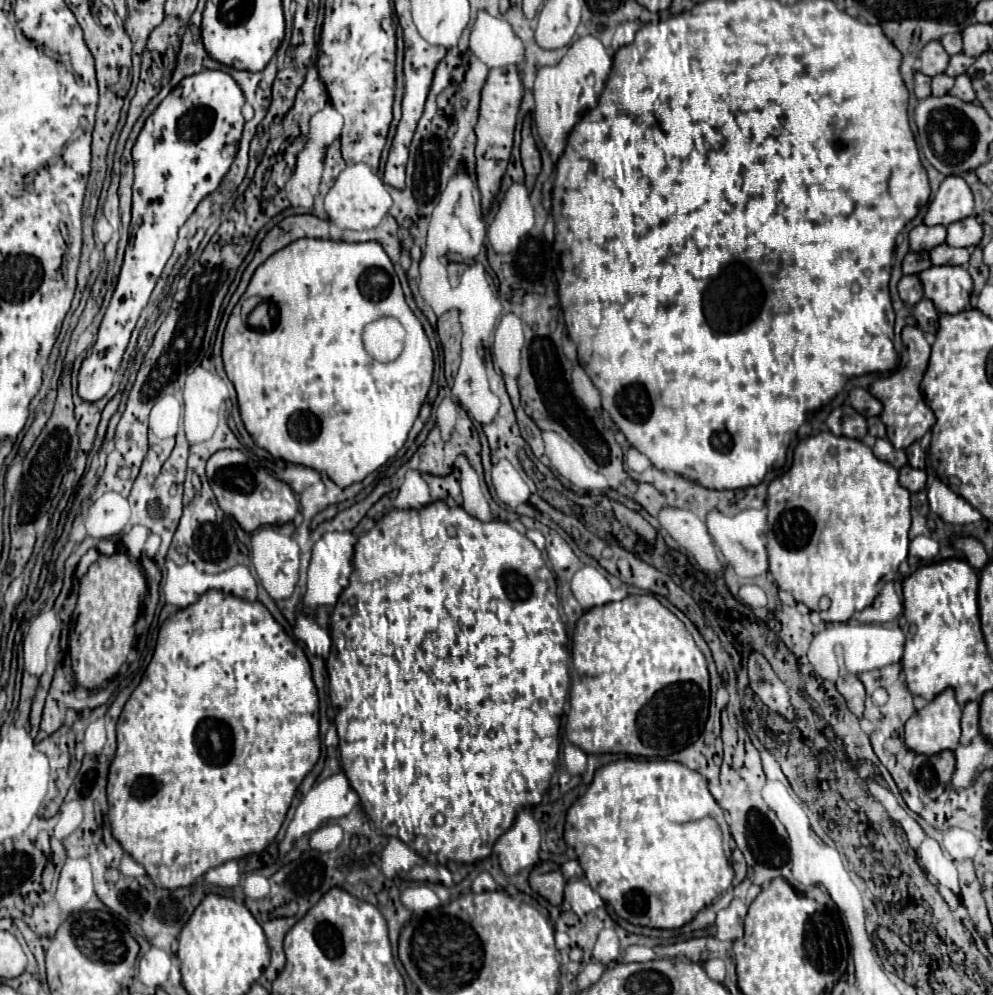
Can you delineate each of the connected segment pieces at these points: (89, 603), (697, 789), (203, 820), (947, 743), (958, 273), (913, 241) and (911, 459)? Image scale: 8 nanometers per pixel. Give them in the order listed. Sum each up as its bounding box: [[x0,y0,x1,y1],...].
[[70,552,148,688],[564,757,734,928],[108,590,320,890],[906,688,962,756],[920,266,972,314],[910,226,946,252],[906,442,925,468]]

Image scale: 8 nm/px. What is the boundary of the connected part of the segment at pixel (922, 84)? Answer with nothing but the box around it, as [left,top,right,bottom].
[914,72,930,100]

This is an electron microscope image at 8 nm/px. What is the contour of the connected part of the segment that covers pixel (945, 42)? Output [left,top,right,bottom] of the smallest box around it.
[940,34,962,54]

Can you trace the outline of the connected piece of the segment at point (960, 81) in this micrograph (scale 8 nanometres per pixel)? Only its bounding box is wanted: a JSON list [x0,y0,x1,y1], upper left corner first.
[948,74,974,102]

